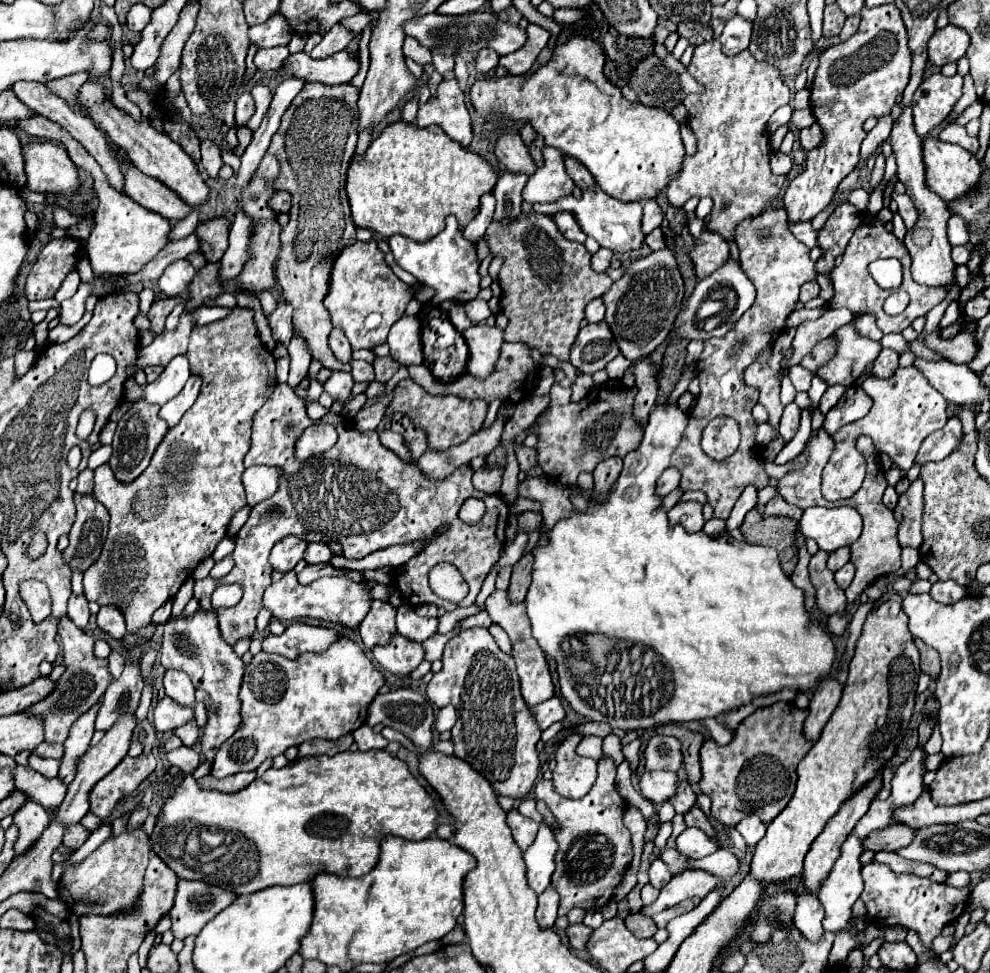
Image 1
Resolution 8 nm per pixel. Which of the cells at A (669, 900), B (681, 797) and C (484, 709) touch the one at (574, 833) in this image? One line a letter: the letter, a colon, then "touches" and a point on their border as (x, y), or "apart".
A: apart
B: apart
C: touches (535, 781)

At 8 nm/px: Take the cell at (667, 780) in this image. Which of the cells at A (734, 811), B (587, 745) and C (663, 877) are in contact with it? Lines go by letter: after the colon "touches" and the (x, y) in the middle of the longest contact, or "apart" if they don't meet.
A: apart
B: apart
C: apart

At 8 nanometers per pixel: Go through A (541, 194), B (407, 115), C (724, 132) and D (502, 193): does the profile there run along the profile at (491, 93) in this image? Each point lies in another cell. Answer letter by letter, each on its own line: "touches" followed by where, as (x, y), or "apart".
A: touches (555, 148)
B: apart
C: touches (677, 173)
D: apart

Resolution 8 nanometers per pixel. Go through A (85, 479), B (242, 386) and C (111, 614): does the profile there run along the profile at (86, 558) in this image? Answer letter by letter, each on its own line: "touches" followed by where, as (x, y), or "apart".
A: touches (83, 493)
B: touches (107, 530)
C: apart

